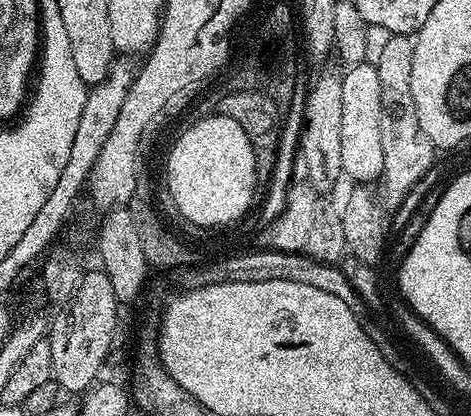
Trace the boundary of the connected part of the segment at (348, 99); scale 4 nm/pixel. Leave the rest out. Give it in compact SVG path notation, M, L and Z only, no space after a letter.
M355 64L345 71L341 73L340 90L340 99L344 106L340 121L342 170L359 185L370 186L381 177L384 170L384 141L380 138L380 78L372 64Z

